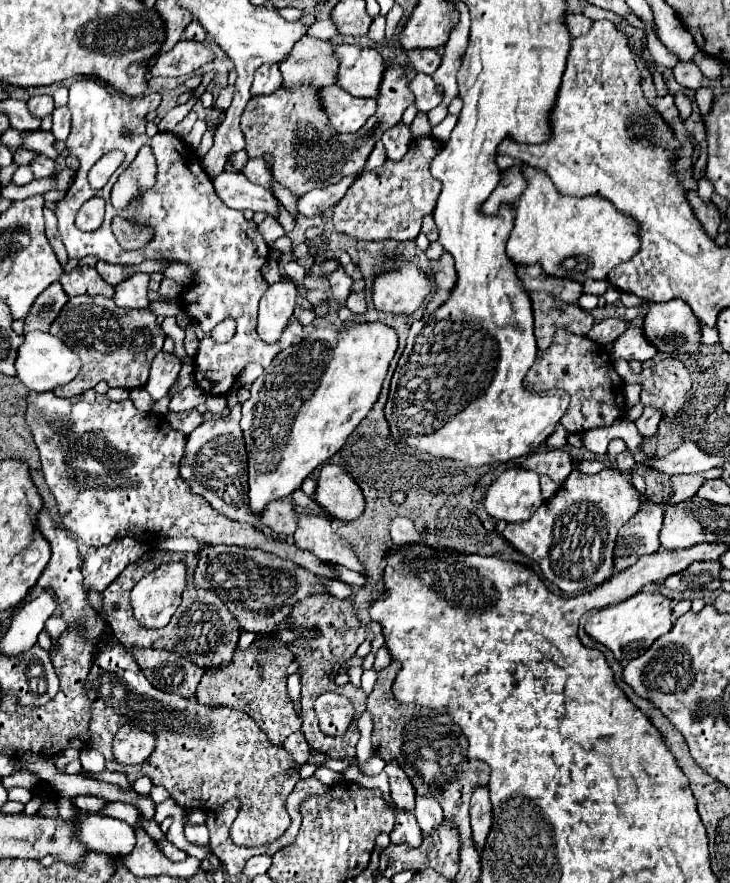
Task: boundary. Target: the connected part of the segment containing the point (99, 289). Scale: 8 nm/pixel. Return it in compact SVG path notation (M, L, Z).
M77 266L75 270L63 274L59 278L63 290L67 296L79 296L79 294L89 294L89 296L105 296L113 298L115 288L107 284L99 272L91 266Z

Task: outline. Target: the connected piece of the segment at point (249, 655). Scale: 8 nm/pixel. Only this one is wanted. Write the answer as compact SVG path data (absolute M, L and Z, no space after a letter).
M281 642L273 644L251 644L247 650L235 650L235 658L219 670L205 672L197 686L197 700L209 706L227 706L247 712L261 730L267 732L273 744L283 744L291 732L301 728L301 718L287 694L287 668L293 662L295 654L289 652Z

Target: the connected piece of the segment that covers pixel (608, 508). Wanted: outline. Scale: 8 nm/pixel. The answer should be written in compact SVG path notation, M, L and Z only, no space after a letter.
M603 468L593 476L573 470L553 500L545 502L531 520L519 522L515 528L507 524L503 536L515 550L535 560L549 582L567 594L579 594L611 578L619 526L631 520L637 510L639 494L617 470Z

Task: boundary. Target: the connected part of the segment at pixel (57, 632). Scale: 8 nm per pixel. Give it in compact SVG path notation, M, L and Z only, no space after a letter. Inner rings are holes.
M55 614L55 616L51 616L51 618L45 622L45 630L49 632L51 640L55 642L55 640L59 640L59 636L67 630L67 626L63 626L63 618L59 618L59 614Z

